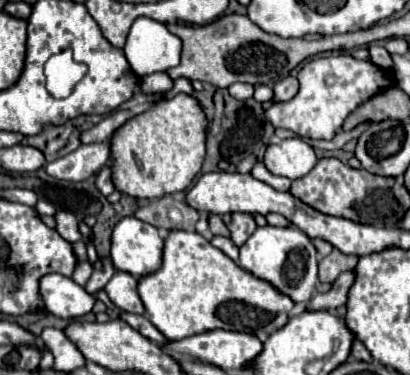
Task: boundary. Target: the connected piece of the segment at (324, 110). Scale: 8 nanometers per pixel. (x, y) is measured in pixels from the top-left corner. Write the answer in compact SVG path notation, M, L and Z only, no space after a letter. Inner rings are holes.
M340 54L306 62L298 72L298 80L300 92L290 102L280 102L268 108L266 120L272 122L274 128L288 128L304 138L330 140L358 102L364 102L370 94L378 94L378 90L386 90L392 82L392 74L380 70L372 60L356 60Z

